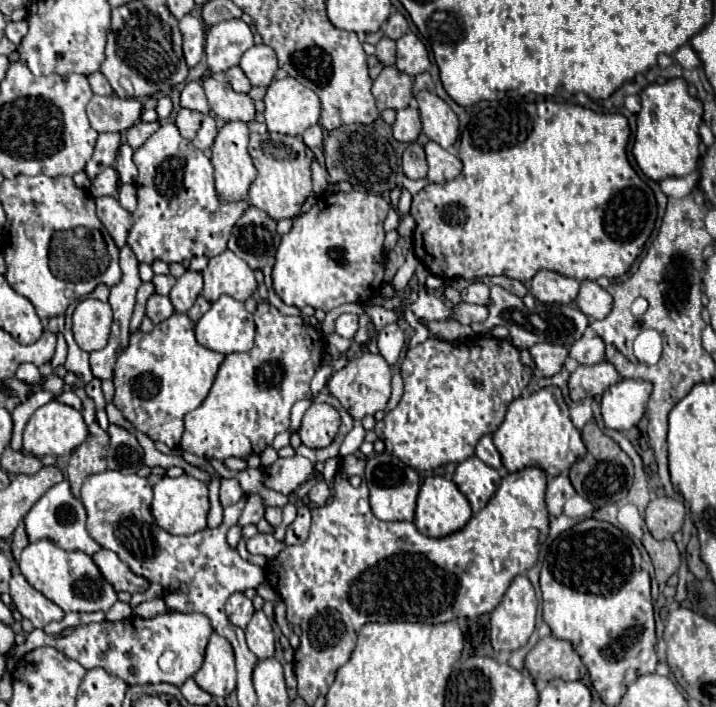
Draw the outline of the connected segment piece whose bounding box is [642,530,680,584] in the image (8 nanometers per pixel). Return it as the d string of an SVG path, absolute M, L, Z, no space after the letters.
M646 530L642 536L642 544L654 564L658 584L666 584L666 580L678 570L680 566L680 552L672 538L668 540L654 540L652 534Z

